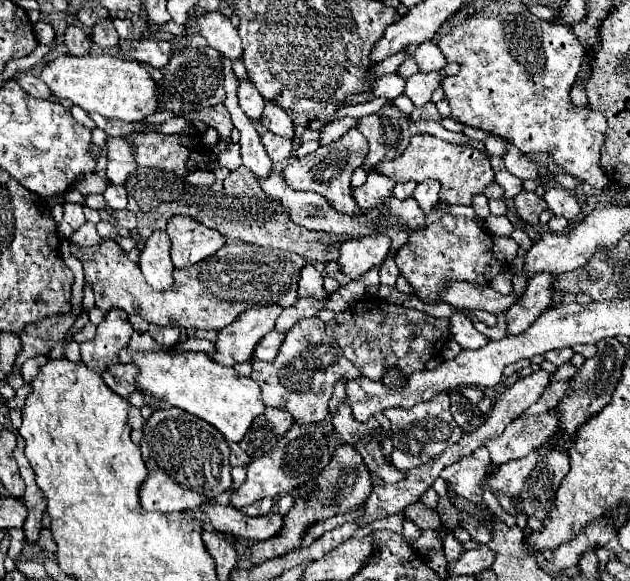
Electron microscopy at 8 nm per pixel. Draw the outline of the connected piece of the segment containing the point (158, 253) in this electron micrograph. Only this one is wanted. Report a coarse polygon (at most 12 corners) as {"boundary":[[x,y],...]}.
{"boundary":[[155,231],[141,251],[139,267],[155,291],[173,285],[169,237]]}

